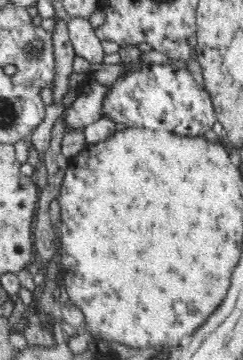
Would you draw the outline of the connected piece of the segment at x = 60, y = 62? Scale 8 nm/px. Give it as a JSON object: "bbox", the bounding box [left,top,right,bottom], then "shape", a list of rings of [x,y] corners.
{"bbox":[52,19,76,104],"shape":[[[55,19],[52,42],[55,58],[55,74],[52,80],[54,90],[52,95],[54,97],[53,102],[60,104],[68,89],[69,75],[73,72],[73,57],[76,54],[69,37],[69,30],[67,30],[67,21]]]}

